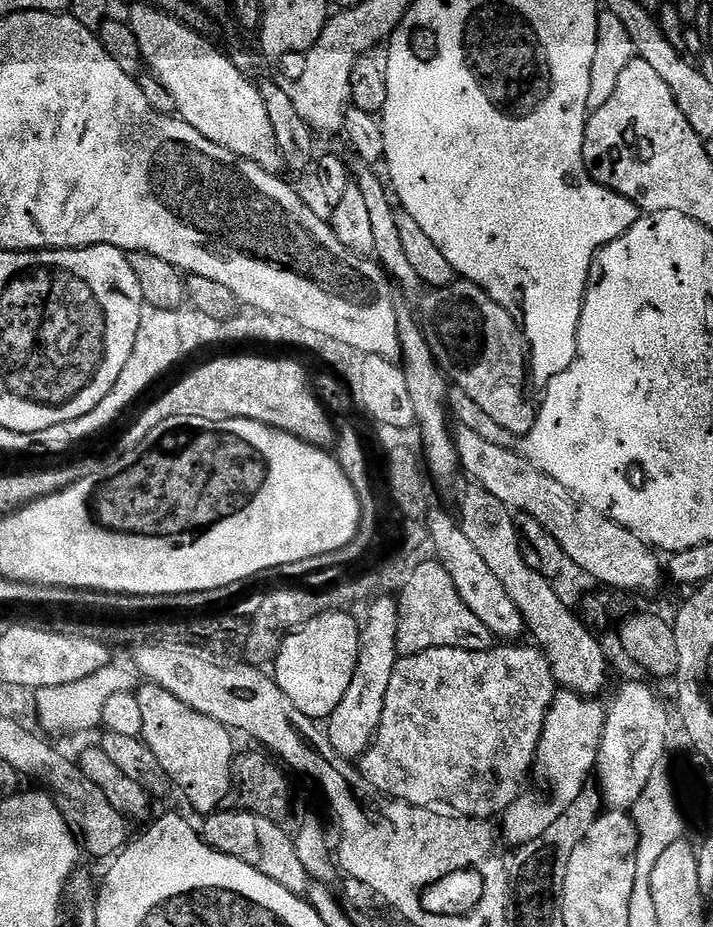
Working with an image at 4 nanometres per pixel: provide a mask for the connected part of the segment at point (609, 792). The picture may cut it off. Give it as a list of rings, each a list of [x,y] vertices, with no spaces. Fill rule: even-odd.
[[[632,680],[624,684],[616,692],[612,705],[607,705],[604,713],[604,737],[600,740],[600,749],[596,755],[595,779],[600,779],[600,792],[609,809],[617,812],[628,812],[638,802],[642,790],[646,790],[646,782],[650,782],[650,774],[665,759],[664,751],[668,748],[668,708],[660,701],[660,696],[648,684],[640,680]]]

